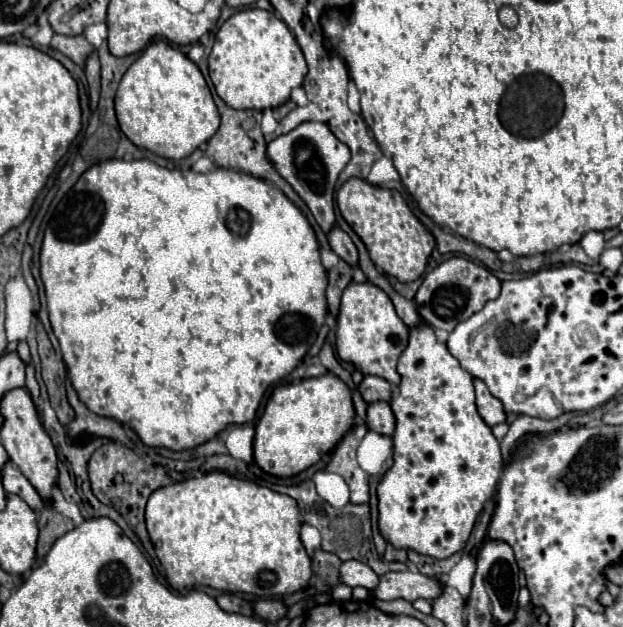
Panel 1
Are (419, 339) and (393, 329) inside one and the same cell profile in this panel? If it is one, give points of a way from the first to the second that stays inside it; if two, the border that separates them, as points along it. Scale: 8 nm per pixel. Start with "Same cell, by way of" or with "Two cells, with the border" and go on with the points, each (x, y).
Two cells, with the border (399, 386), (401, 381), (401, 375), (398, 373), (397, 364), (400, 355), (402, 355), (402, 353), (407, 349), (410, 334), (409, 328)

